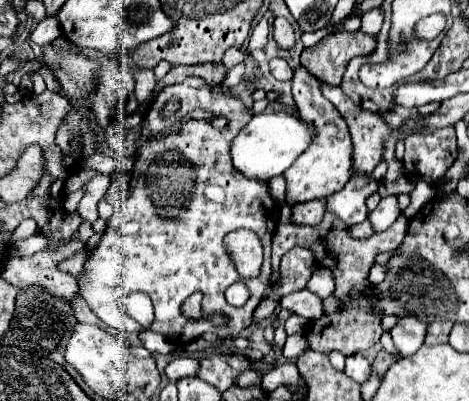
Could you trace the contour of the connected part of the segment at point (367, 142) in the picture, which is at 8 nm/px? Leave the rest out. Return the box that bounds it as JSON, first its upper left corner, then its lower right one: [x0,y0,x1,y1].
[322,83,392,173]

